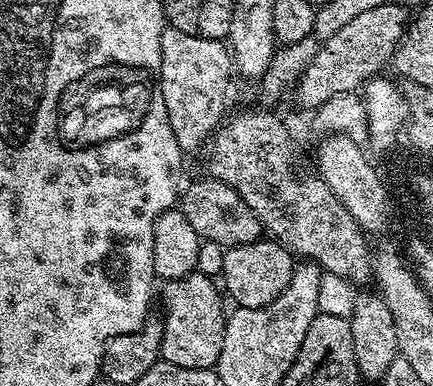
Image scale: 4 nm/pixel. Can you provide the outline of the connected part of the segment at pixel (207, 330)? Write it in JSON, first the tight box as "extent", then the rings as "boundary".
{"extent":[161,270,227,369],"boundary":[[[195,270],[194,272],[191,273],[190,276],[185,276],[181,280],[168,281],[168,283],[166,283],[164,285],[164,287],[165,287],[165,316],[163,315],[163,342],[161,343],[161,360],[162,361],[165,361],[167,363],[174,363],[175,366],[181,366],[181,367],[187,367],[187,368],[210,368],[210,369],[216,369],[216,367],[217,367],[217,359],[219,358],[219,354],[223,350],[223,334],[225,333],[225,322],[226,322],[226,319],[227,319],[227,308],[224,308],[224,306],[221,305],[222,293],[219,291],[219,288],[218,288],[218,292],[219,293],[217,293],[217,288],[213,284],[216,284],[215,280],[214,280],[214,277],[205,276],[203,273]]]}

